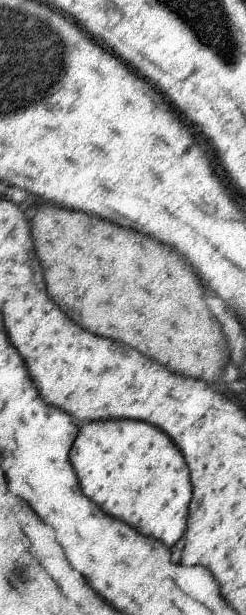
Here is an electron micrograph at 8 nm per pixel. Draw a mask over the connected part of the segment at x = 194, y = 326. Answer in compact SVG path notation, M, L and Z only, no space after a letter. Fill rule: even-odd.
M45 205L35 217L35 239L37 251L47 271L47 281L55 303L59 303L67 313L77 313L73 319L87 327L93 335L119 339L121 343L135 347L149 359L159 361L169 371L177 375L187 375L193 379L207 379L215 383L225 369L229 345L225 341L219 321L209 311L203 289L191 271L191 267L167 245L157 243L141 233L115 227L107 221L91 217L81 211L71 211L55 205ZM69 231L71 231L71 283L69 283Z

